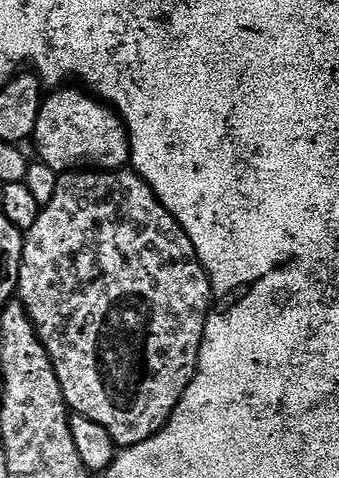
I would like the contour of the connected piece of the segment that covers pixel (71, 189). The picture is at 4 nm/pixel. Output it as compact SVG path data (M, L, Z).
M126 167L112 171L70 171L58 176L55 199L44 205L39 219L35 219L35 227L25 233L17 297L29 313L45 349L49 352L55 375L59 379L59 387L63 387L65 401L76 416L99 423L99 427L104 427L107 435L115 439L118 447L138 445L151 439L173 417L179 399L183 399L191 379L197 373L209 310L213 308L213 285L191 239L187 239L187 231L183 231L171 211L163 207L153 188L136 171Z

